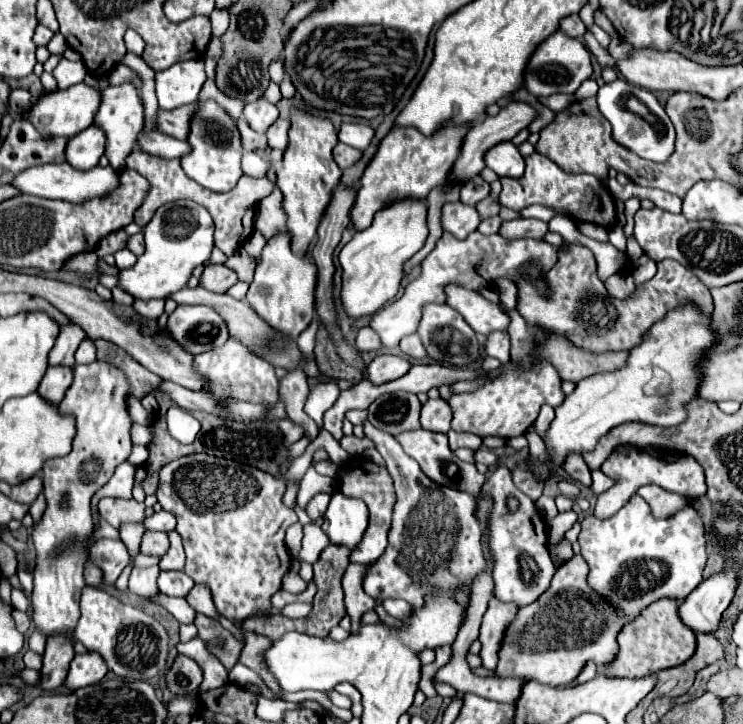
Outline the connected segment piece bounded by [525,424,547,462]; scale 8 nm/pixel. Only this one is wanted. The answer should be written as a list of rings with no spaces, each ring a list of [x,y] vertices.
[[[534,424],[527,429],[525,437],[529,443],[529,454],[532,456],[534,461],[546,462],[546,447],[539,435],[535,431]]]

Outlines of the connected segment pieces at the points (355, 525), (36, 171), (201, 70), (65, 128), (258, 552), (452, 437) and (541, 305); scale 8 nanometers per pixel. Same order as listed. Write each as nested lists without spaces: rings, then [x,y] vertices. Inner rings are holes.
[[[341,491],[331,495],[331,503],[323,515],[323,531],[329,535],[335,545],[349,545],[355,549],[357,541],[361,541],[363,531],[369,523],[367,505],[357,497],[347,497]]]
[[[61,163],[61,165],[41,165],[41,167],[33,167],[27,169],[25,173],[19,173],[13,179],[13,185],[17,189],[21,189],[21,193],[29,193],[29,195],[37,195],[37,197],[45,197],[45,199],[63,199],[69,203],[83,203],[87,199],[93,197],[107,197],[109,193],[113,193],[113,189],[119,187],[119,173],[113,167],[93,167],[89,171],[79,171],[75,167],[71,167],[69,163]]]
[[[203,59],[179,61],[169,69],[163,69],[155,75],[157,99],[161,109],[175,109],[181,105],[195,103],[199,91],[207,81]]]
[[[77,83],[69,89],[59,89],[55,93],[45,95],[43,99],[39,99],[39,103],[35,103],[31,107],[31,111],[25,115],[29,117],[29,121],[33,121],[37,125],[37,131],[41,135],[47,137],[73,137],[77,133],[81,133],[83,129],[87,129],[95,115],[97,115],[97,107],[101,105],[101,91],[95,87],[89,87],[85,83]]]
[[[203,453],[185,455],[171,461],[161,469],[159,477],[157,499],[165,511],[177,517],[177,533],[183,537],[187,553],[183,571],[195,583],[207,585],[211,589],[215,607],[231,621],[243,621],[245,617],[271,609],[271,597],[281,589],[281,579],[291,567],[291,555],[285,545],[285,531],[297,521],[295,511],[283,503],[283,493],[287,489],[285,483],[249,465]]]
[[[449,430],[447,433],[449,446],[452,451],[459,449],[459,447],[469,447],[473,451],[477,451],[481,447],[481,437],[473,435],[473,433],[465,433],[465,431]]]
[[[563,241],[557,253],[557,263],[543,275],[547,283],[547,295],[539,293],[539,289],[533,285],[533,279],[541,279],[541,273],[529,263],[523,269],[525,275],[517,281],[515,309],[525,317],[527,325],[533,327],[535,333],[561,335],[575,347],[591,353],[633,349],[641,343],[643,335],[671,309],[689,305],[691,301],[701,309],[701,313],[713,313],[713,297],[709,289],[693,275],[693,271],[685,269],[673,259],[663,259],[657,265],[655,277],[639,285],[627,299],[621,301],[611,297],[605,289],[605,283],[599,279],[593,253],[583,245]]]

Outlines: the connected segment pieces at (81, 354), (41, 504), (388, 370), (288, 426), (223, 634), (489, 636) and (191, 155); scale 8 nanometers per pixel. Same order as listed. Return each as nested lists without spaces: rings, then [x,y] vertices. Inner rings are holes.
[[[85,339],[81,343],[81,347],[77,349],[75,353],[75,359],[77,363],[91,363],[97,359],[97,347],[95,347],[95,341],[93,339]]]
[[[39,495],[37,499],[35,499],[35,503],[31,505],[31,517],[33,517],[33,523],[37,525],[39,523],[39,519],[43,517],[43,511],[45,511],[45,507],[47,507],[47,503],[45,503],[45,497],[43,495]]]
[[[383,353],[369,363],[367,379],[379,385],[379,383],[387,383],[387,381],[403,377],[409,369],[411,369],[409,359],[395,355],[395,353]]]
[[[285,417],[285,419],[281,419],[281,431],[285,433],[285,439],[289,441],[289,443],[295,443],[297,439],[301,439],[303,435],[305,435],[305,429],[301,427],[301,425],[297,425],[297,423],[293,423],[289,417]]]
[[[197,613],[195,617],[195,625],[199,629],[199,639],[207,643],[209,653],[215,655],[223,663],[223,667],[229,671],[239,661],[243,643],[231,631],[227,631],[219,621],[209,619],[201,613]]]
[[[491,597],[479,631],[479,641],[483,643],[479,655],[483,659],[483,667],[487,669],[497,667],[497,653],[501,649],[505,629],[509,629],[509,625],[517,617],[517,611],[519,607],[515,603],[503,603],[497,597]]]
[[[213,99],[199,101],[199,107],[191,117],[191,131],[187,141],[191,145],[191,151],[181,157],[181,167],[193,181],[211,191],[229,191],[237,185],[239,177],[243,175],[241,133],[237,129],[237,121],[217,101]]]

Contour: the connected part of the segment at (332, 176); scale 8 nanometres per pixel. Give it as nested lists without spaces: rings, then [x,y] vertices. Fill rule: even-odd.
[[[295,109],[291,113],[291,125],[293,125],[293,129],[289,131],[289,147],[283,155],[283,169],[277,173],[277,185],[283,193],[283,211],[287,215],[287,231],[291,235],[291,251],[295,255],[307,255],[313,239],[317,237],[317,227],[325,215],[331,195],[341,181],[341,169],[333,159],[333,147],[339,143],[339,139],[337,139],[337,131],[329,119],[313,117],[311,113],[305,113],[299,109]]]

